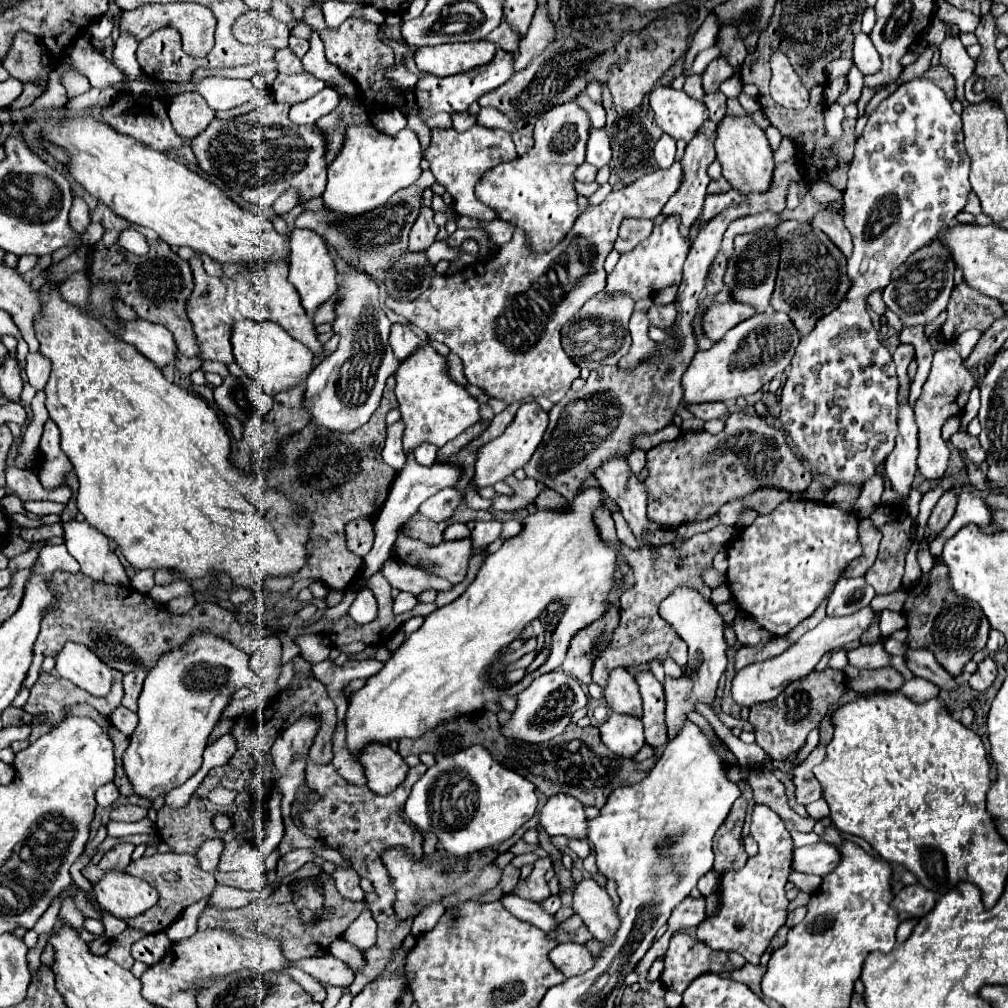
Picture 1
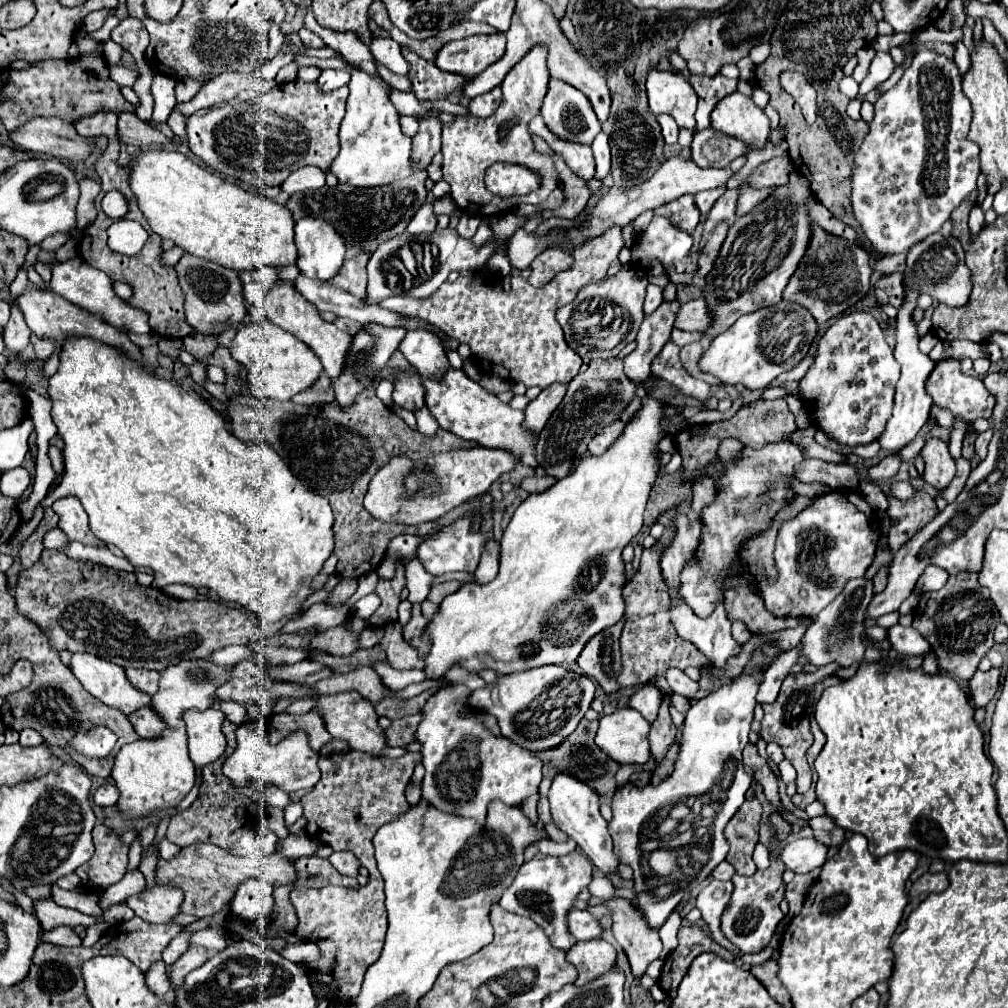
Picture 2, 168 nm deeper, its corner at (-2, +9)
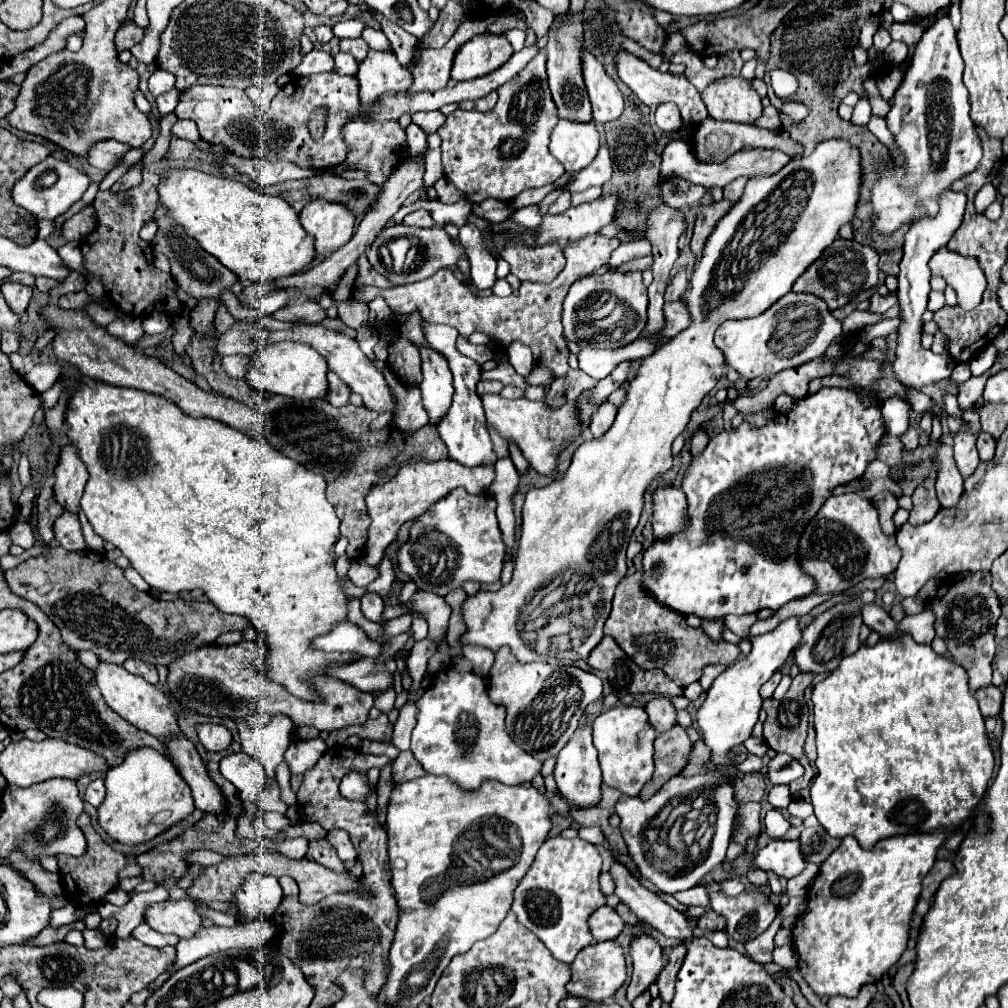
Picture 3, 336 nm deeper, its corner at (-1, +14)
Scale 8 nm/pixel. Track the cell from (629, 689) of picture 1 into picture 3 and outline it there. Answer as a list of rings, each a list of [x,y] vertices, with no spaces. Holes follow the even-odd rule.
[[[652,697],[644,711],[648,713],[648,721],[652,723],[652,727],[656,731],[664,731],[670,729],[672,725],[676,725],[676,713],[674,713],[674,705],[668,697]]]

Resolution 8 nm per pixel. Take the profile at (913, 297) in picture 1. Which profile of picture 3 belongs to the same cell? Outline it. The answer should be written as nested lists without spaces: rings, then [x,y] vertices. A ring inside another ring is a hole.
[[[940,247],[930,259],[932,275],[940,275],[956,291],[958,307],[974,309],[982,301],[986,277],[974,257],[964,257],[948,247]]]

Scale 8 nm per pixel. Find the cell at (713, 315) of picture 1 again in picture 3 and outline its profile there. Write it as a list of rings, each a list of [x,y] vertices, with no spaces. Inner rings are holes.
[[[674,301],[674,303],[666,303],[664,305],[664,317],[666,317],[666,325],[662,329],[664,337],[670,339],[674,335],[678,335],[682,329],[686,329],[690,325],[690,313],[688,307],[684,305],[684,301]]]

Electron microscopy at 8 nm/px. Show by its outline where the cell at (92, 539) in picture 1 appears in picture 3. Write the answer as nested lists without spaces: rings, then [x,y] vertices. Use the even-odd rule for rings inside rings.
[[[68,445],[62,447],[58,465],[54,469],[54,477],[56,477],[54,499],[60,501],[60,505],[66,511],[78,515],[80,513],[80,497],[82,497],[84,485],[88,481],[88,471],[72,447],[68,447]]]

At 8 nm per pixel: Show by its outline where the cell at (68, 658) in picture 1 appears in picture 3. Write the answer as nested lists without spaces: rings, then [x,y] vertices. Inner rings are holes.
[[[100,663],[94,669],[94,679],[102,691],[104,701],[128,723],[132,723],[134,727],[152,733],[154,737],[164,737],[164,733],[176,733],[178,723],[176,723],[176,715],[170,711],[168,707],[168,699],[162,693],[160,687],[156,685],[148,685],[148,681],[144,681],[142,677],[136,677],[132,673],[128,673],[122,665],[116,663]]]

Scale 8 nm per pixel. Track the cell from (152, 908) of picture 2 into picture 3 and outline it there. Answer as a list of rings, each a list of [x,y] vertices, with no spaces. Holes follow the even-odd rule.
[[[166,899],[148,905],[144,911],[146,923],[158,933],[176,933],[180,939],[192,937],[200,927],[200,915],[196,913],[196,903],[190,899]]]

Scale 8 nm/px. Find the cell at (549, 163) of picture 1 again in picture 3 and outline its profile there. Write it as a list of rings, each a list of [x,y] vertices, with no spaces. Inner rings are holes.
[[[572,19],[570,23],[562,25],[558,31],[550,33],[546,55],[548,55],[548,85],[552,91],[554,105],[558,109],[560,119],[590,123],[592,121],[592,107],[588,101],[588,93],[584,89],[584,81],[580,75],[580,49],[582,49],[582,19]]]

